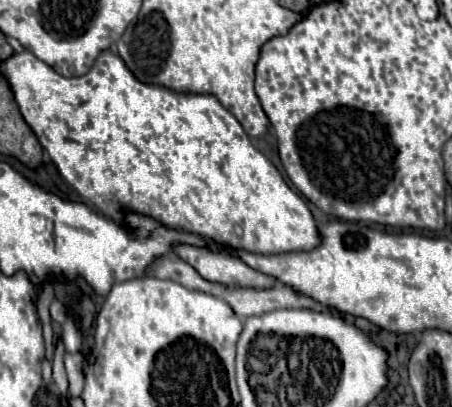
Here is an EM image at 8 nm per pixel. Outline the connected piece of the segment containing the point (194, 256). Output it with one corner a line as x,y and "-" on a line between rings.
175,245
173,253
185,259
189,265
195,265
195,269
199,269
201,277
207,277
207,281
225,283
231,287
257,287
257,289
273,285
273,279
253,271
251,267
247,267
243,261
239,261
229,253
211,253
209,249
199,249
191,245

